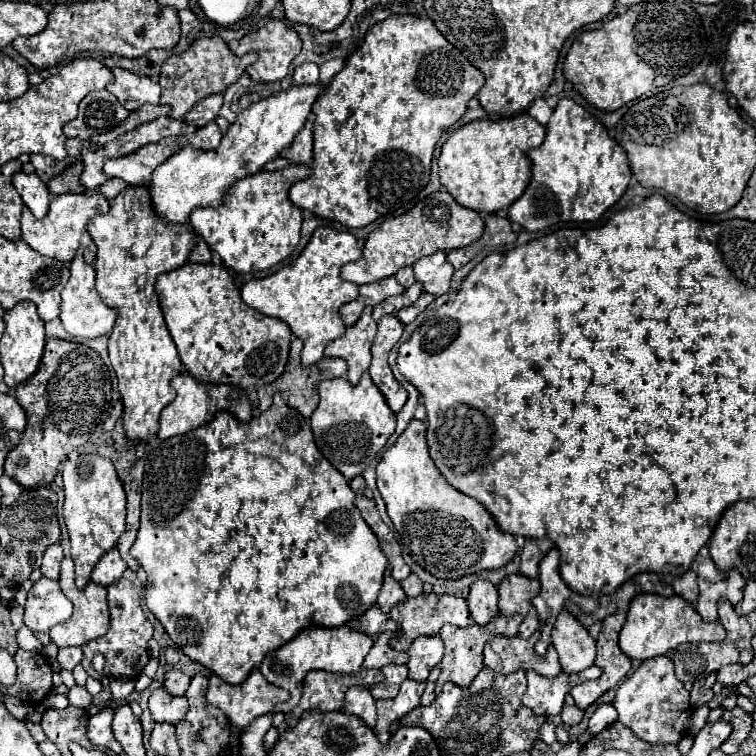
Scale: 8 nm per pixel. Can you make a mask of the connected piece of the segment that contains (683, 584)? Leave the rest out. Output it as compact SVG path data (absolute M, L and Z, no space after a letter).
M686 571L684 575L680 575L676 581L674 581L674 591L676 595L680 595L682 599L686 599L688 603L696 603L698 599L698 583L696 583L696 571Z

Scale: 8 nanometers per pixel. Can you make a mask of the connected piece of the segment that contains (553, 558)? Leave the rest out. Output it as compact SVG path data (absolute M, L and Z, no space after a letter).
M552 549L540 563L540 593L536 595L536 599L532 601L536 613L538 613L538 621L540 621L540 639L534 647L534 651L542 657L546 655L546 649L550 645L550 631L554 627L554 621L558 617L558 613L564 607L564 601L570 597L570 589L568 585L562 581L560 571L560 553L558 549Z

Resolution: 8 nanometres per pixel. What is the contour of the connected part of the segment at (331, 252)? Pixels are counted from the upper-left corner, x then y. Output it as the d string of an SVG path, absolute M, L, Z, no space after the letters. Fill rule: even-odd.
M318 227L296 261L264 279L248 281L242 287L242 301L248 307L258 309L260 313L278 317L288 323L292 333L304 341L302 365L312 365L322 359L326 343L336 337L342 337L346 331L338 309L358 297L358 285L342 281L340 269L350 261L358 261L360 257L362 249L352 233Z

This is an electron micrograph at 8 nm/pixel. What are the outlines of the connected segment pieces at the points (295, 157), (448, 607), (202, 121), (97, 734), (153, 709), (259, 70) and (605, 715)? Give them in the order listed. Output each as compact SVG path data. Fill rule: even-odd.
M306 121L304 129L280 153L280 157L288 159L292 163L298 163L298 165L310 165L312 163L312 121Z
M418 595L418 597L412 597L412 599L404 599L400 601L392 611L390 611L390 617L400 625L400 631L398 631L398 639L390 639L390 647L392 649L398 649L398 651L408 651L408 647L412 645L412 641L420 635L438 635L440 627L450 623L450 625L456 625L456 627L466 627L470 625L470 613L468 613L468 607L466 607L466 601L462 597L454 597L454 595Z
M216 93L216 95L210 95L202 101L198 101L188 113L186 113L186 121L188 123L196 123L196 127L204 127L206 123L214 121L220 113L220 107L222 107L222 93Z
M104 709L100 711L98 715L90 717L90 723L88 723L88 739L94 743L94 745L100 745L100 747L106 747L110 751L114 751L116 755L122 753L122 745L114 739L114 733L112 733L112 715L114 711L112 709Z
M160 687L150 695L148 709L156 723L176 725L178 721L184 719L186 711L188 711L188 701L186 701L186 697L172 697L164 687Z
M272 19L262 29L240 39L236 55L256 51L258 59L246 69L246 73L260 81L280 81L286 77L292 59L300 53L300 37L284 21Z
M600 705L594 715L588 721L588 733L590 735L598 735L602 729L606 729L608 725L612 725L618 719L618 713L612 705Z

